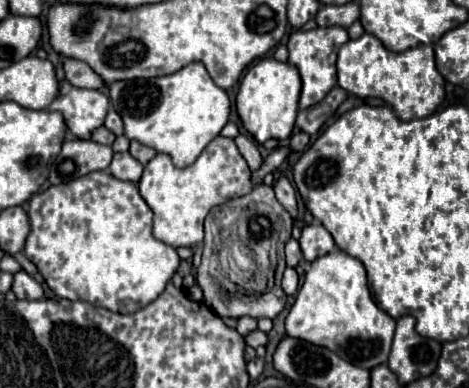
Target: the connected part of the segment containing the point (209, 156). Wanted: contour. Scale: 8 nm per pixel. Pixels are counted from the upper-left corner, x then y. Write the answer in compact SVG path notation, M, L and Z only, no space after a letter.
M218 135L200 157L184 169L172 165L166 153L158 153L144 165L144 173L138 183L142 199L154 211L154 237L172 247L192 247L204 239L204 219L208 211L228 197L242 197L252 191L250 167L238 153L236 143Z

